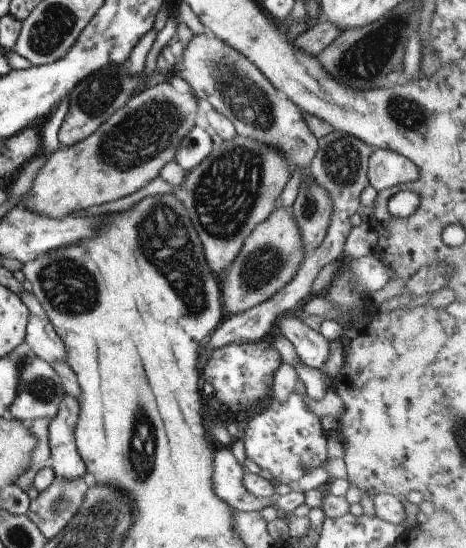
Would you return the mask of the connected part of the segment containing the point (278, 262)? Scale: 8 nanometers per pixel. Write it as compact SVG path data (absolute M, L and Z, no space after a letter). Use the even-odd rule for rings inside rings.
M276 207L262 223L252 229L235 260L232 261L232 265L219 278L222 281L220 291L222 291L223 312L234 315L234 313L246 311L246 309L260 305L263 301L268 300L296 275L304 258L304 247L302 247L302 241L300 241L300 229L296 227L296 221L292 219L291 209Z

